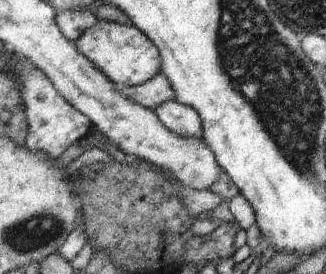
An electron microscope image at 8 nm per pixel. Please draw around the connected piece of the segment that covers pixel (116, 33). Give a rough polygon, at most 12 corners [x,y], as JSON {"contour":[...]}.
{"contour":[[97,21],[73,43],[114,85],[161,70],[136,26]]}

